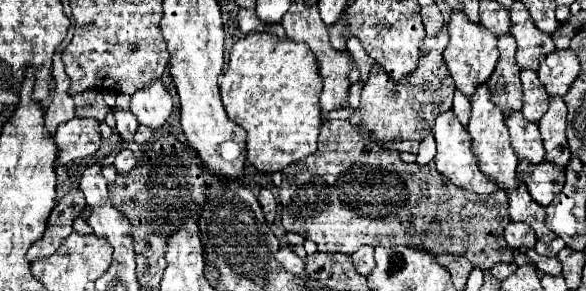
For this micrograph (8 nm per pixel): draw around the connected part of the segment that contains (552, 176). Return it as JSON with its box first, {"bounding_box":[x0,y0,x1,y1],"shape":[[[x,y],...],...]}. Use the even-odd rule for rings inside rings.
{"bounding_box":[517,160,565,206],"shape":[[[521,160],[517,176],[525,182],[531,198],[541,206],[549,206],[565,184],[565,172],[549,162],[533,166],[527,160]]]}

